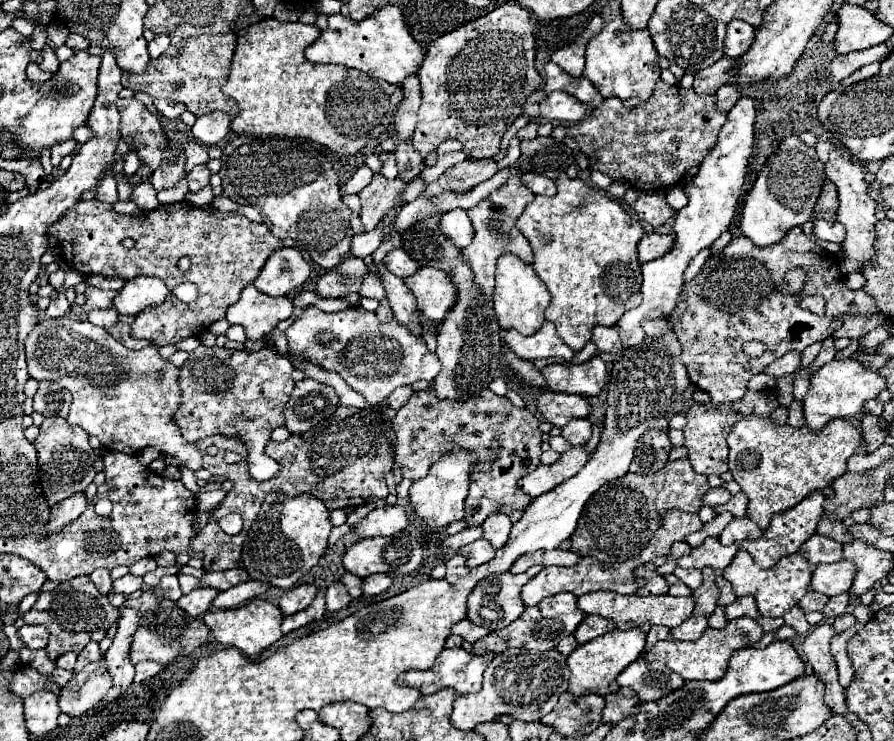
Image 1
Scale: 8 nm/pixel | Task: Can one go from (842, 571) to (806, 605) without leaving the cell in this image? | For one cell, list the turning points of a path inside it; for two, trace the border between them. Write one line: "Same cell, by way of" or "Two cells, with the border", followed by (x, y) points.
Two cells, with the border (810, 589), (817, 591), (822, 595), (826, 595), (826, 597), (829, 598)

